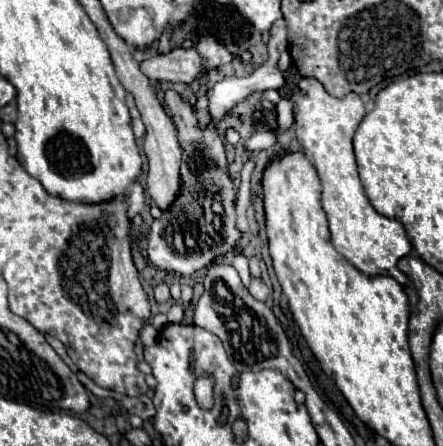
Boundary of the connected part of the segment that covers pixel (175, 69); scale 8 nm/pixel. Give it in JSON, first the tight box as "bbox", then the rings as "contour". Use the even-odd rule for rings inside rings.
{"bbox":[139,48,201,84],"contour":[[[175,48],[165,56],[153,56],[139,64],[141,72],[151,80],[165,80],[165,82],[185,82],[191,84],[199,78],[201,56],[195,48]]]}

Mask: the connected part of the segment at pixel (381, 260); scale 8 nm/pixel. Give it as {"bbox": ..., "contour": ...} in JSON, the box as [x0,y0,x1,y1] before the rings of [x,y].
{"bbox":[295,78,413,290],"contour":[[[301,78],[295,98],[295,130],[297,140],[313,162],[323,184],[323,210],[329,218],[331,242],[337,252],[365,276],[391,276],[407,290],[411,288],[407,276],[397,268],[397,262],[413,252],[405,228],[397,220],[379,214],[365,196],[357,174],[353,154],[353,134],[365,116],[365,106],[357,94],[333,98],[315,78]]]}

